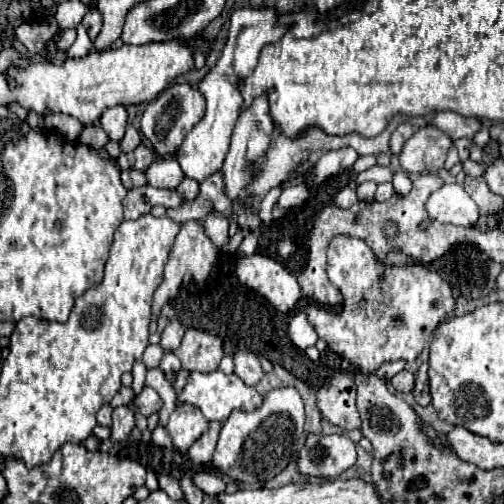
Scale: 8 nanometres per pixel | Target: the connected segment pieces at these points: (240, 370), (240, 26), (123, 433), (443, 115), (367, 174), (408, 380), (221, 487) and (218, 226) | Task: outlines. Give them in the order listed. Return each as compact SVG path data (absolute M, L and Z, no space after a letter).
M237 351L233 359L235 359L235 375L247 385L257 385L259 379L263 377L263 369L259 365L257 355L253 355L251 351Z
M235 9L231 13L229 39L223 49L223 55L217 61L217 65L199 83L199 91L205 97L205 117L193 127L193 131L189 131L189 135L185 137L185 143L181 145L181 151L177 153L177 161L179 161L185 177L201 183L209 175L213 175L215 171L221 169L221 163L229 149L229 139L231 139L233 127L239 117L239 107L243 103L243 97L235 83L237 83L237 79L245 79L245 75L253 73L263 45L281 41L283 33L285 31L281 31L281 27L277 27L277 11Z
M117 407L113 411L113 423L111 423L111 443L119 443L123 445L131 431L135 427L135 417L133 411L129 407Z
M441 111L435 115L435 119L431 121L435 127L441 127L449 137L453 139L473 139L475 133L481 129L481 121L473 119L473 117L461 117L457 113L449 113L449 111Z
M371 167L367 171L363 171L361 175L355 177L355 183L363 183L363 181L375 181L375 183L383 183L383 181L391 181L391 169L389 167Z
M401 371L401 373L397 373L397 375L391 379L391 383L393 383L393 387L395 387L397 391L409 393L409 391L413 391L413 387L415 387L415 377L413 377L409 371Z
M201 471L201 473L195 473L193 475L193 483L203 491L203 493L207 493L207 495L217 495L217 493L221 493L221 491L225 491L225 481L221 479L221 477L217 477L215 473L205 473L205 471Z
M221 213L217 215L209 215L205 221L205 233L211 237L211 241L217 247L223 247L227 243L227 227L229 227L229 219Z

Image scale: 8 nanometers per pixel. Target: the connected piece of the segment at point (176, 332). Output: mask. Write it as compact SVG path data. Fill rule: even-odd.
M171 319L171 323L161 333L161 343L159 345L163 349L167 349L167 351L175 351L181 345L183 333L185 333L185 327L181 325L181 321L179 319Z

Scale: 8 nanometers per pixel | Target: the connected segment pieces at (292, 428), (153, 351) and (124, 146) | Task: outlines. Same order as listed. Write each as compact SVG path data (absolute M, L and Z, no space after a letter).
M295 387L271 389L263 395L255 411L233 411L221 427L221 435L213 453L213 465L239 483L269 481L279 475L295 457L305 435L303 399Z
M149 345L143 353L143 359L147 369L153 369L153 367L159 367L159 345Z
M127 125L127 131L125 131L123 139L119 141L119 147L121 147L121 151L123 151L123 153L129 153L129 151L133 151L133 149L135 149L139 143L141 143L141 139L139 139L139 133L137 133L137 129L135 129L133 125Z

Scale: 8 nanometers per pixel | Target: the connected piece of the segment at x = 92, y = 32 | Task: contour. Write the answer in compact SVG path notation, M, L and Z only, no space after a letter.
M97 9L89 11L89 13L83 17L83 23L85 23L85 27L87 27L87 33L89 33L91 41L95 41L95 39L97 39L97 35L99 35L99 31L101 31L101 25L103 25L101 13L99 13Z

